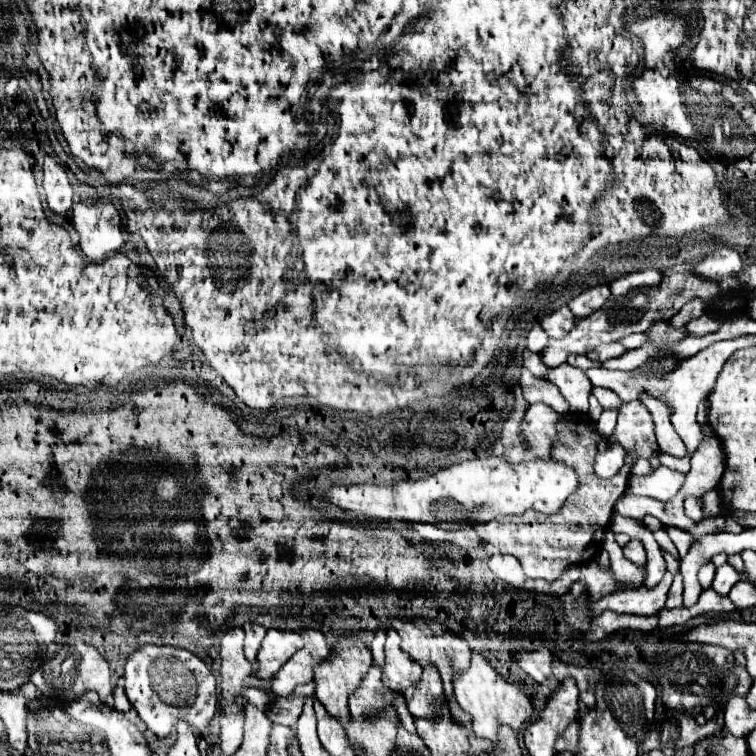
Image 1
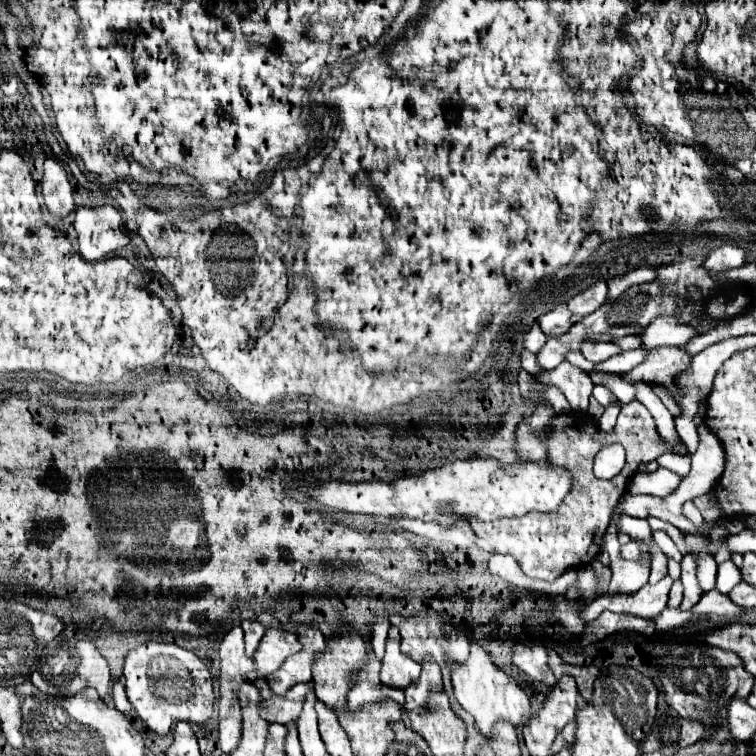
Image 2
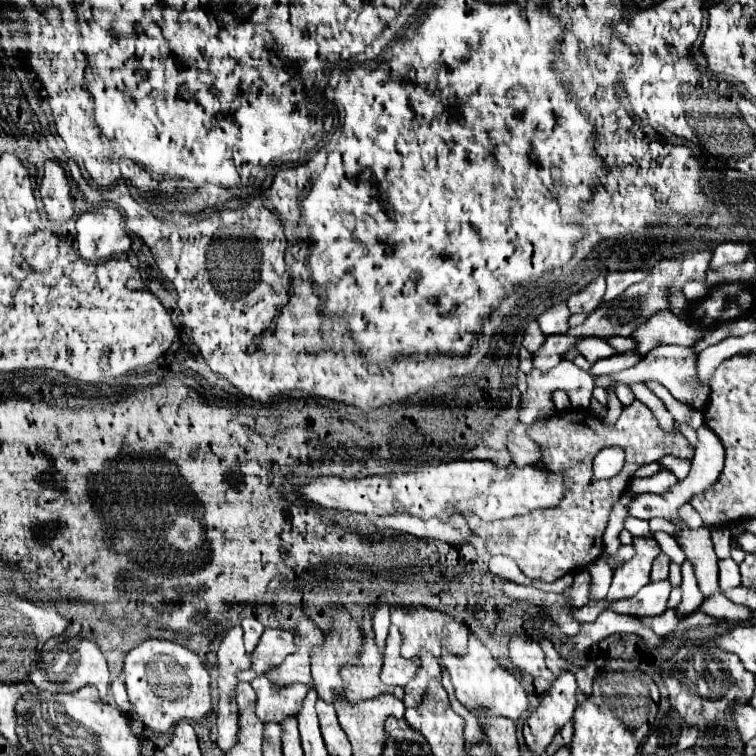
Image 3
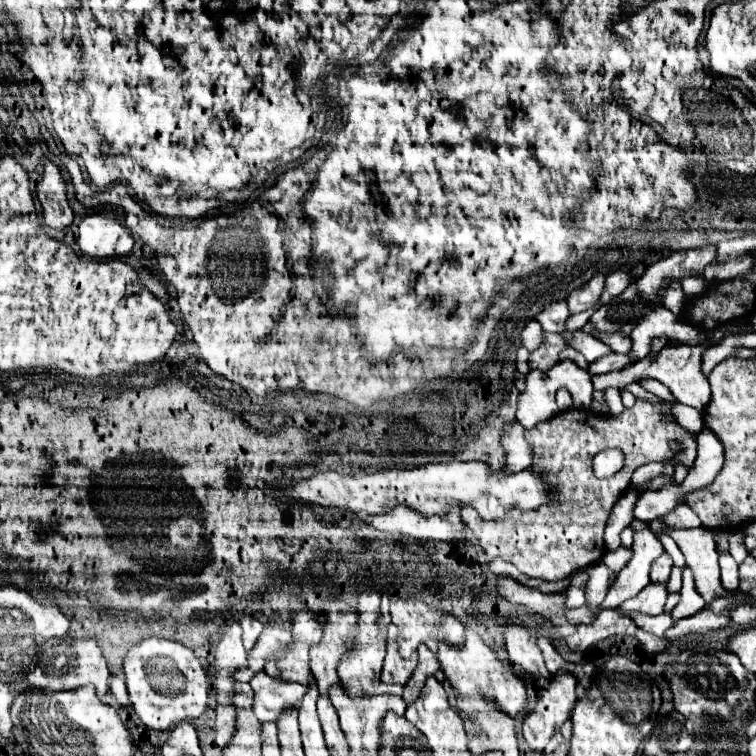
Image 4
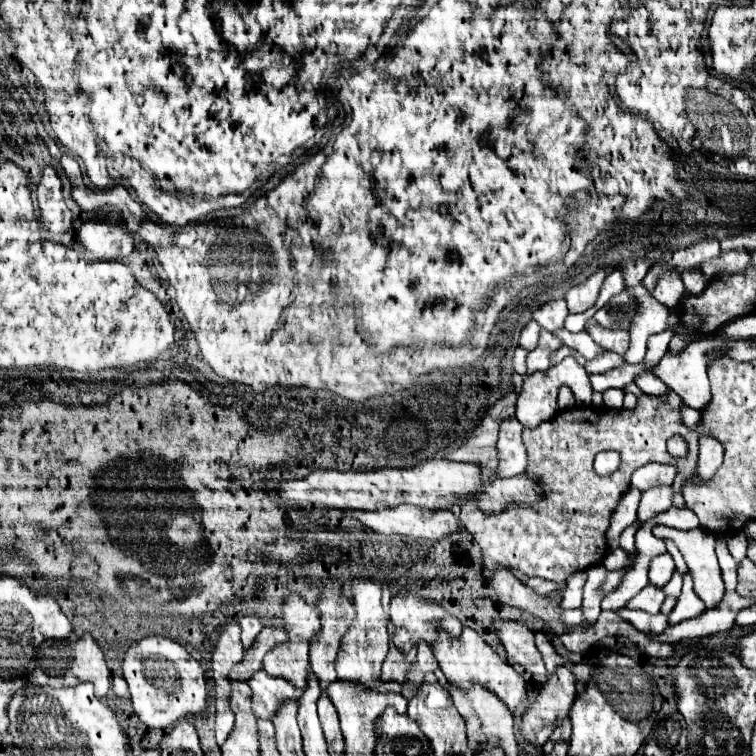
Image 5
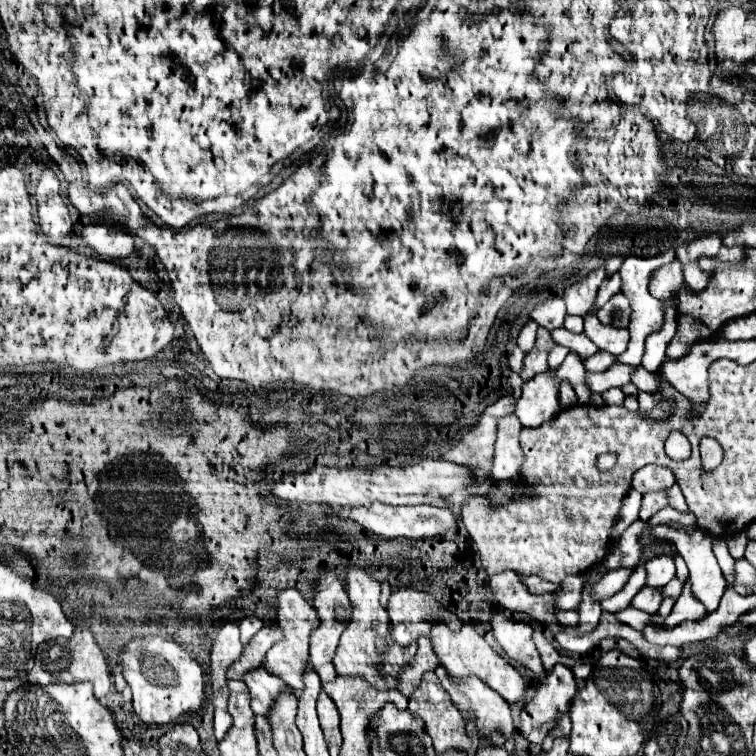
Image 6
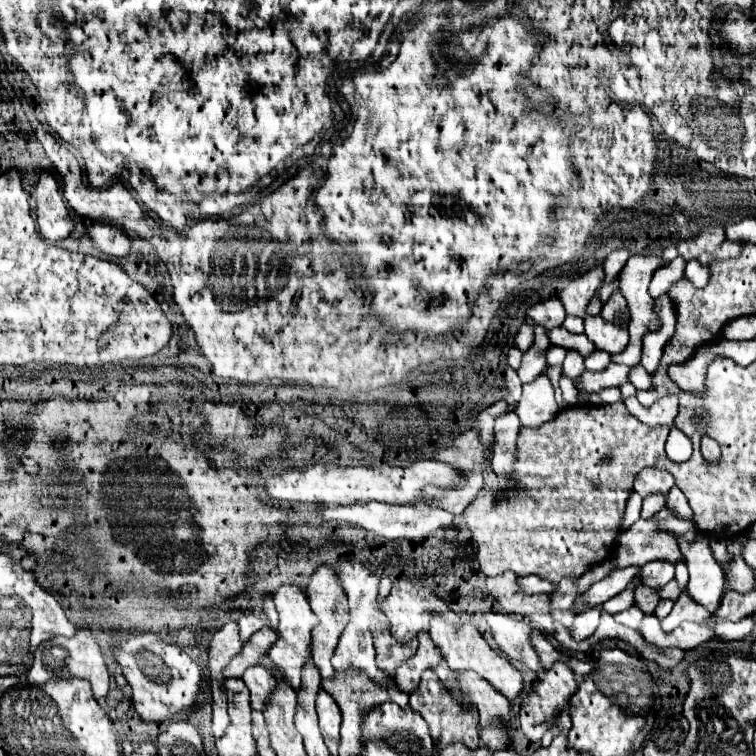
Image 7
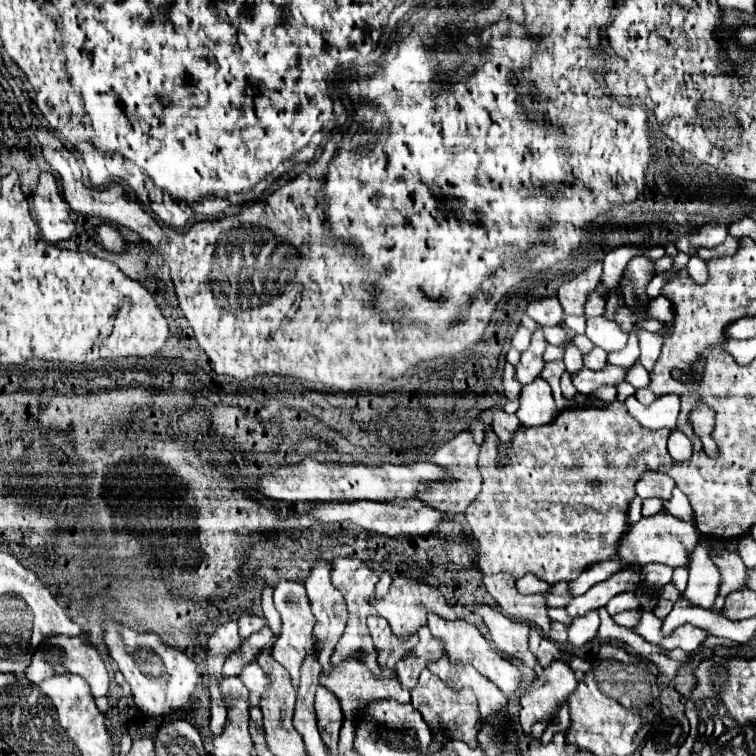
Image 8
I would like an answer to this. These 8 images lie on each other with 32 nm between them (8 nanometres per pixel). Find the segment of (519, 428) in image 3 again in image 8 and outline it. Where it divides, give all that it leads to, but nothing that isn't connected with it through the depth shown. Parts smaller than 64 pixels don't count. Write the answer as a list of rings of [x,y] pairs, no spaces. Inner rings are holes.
[[[498,412],[494,416],[494,434],[498,436],[500,444],[510,444],[514,440],[514,434],[520,428],[520,420],[516,414],[506,414],[506,412]]]

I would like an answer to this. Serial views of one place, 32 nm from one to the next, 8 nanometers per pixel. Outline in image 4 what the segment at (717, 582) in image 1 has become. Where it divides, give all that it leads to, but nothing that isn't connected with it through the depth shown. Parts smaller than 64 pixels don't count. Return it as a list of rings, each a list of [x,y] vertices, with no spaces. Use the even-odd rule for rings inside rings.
[[[724,554],[720,556],[720,570],[722,570],[722,584],[724,584],[724,590],[734,590],[738,588],[738,564],[736,560],[730,556],[730,554]]]

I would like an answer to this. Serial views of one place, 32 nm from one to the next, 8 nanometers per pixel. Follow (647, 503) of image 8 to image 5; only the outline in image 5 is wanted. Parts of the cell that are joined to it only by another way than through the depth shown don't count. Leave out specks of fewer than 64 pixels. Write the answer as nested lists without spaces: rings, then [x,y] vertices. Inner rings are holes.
[[[660,486],[660,488],[652,488],[652,490],[644,492],[640,498],[640,504],[638,504],[638,520],[648,522],[654,516],[668,510],[673,505],[672,498],[674,498],[672,486]]]

